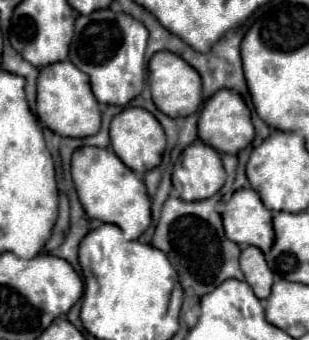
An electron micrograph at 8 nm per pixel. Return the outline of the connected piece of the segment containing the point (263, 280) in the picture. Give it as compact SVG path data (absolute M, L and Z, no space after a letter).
M244 247L240 255L240 269L244 271L246 283L252 287L258 299L266 299L272 289L272 271L258 247Z

